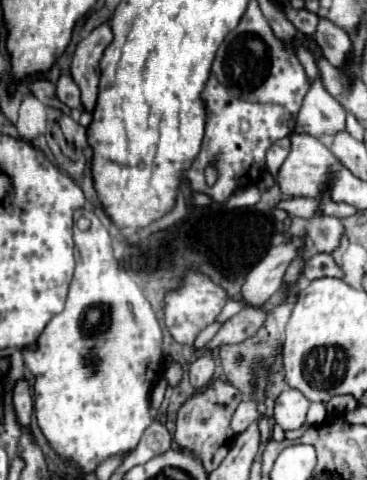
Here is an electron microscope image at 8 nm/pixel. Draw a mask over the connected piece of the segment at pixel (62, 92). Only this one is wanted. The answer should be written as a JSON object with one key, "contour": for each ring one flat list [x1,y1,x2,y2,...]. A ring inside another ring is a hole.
{"contour":[[62,75,56,83,56,95,62,103,66,103,68,107,72,109,80,109,82,103,80,103,80,89,78,85,74,83,74,79,70,75]]}

